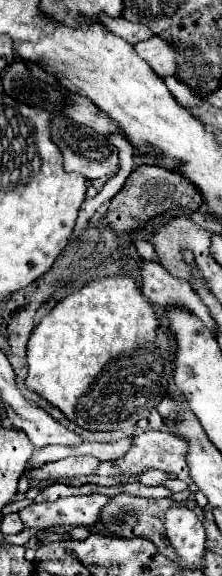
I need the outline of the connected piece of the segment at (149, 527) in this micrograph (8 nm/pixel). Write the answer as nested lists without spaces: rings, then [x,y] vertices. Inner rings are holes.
[[[121,492],[121,494],[113,496],[113,498],[103,506],[103,510],[101,510],[101,514],[99,514],[99,520],[101,520],[101,524],[107,528],[107,532],[109,532],[111,536],[131,536],[131,538],[133,538],[133,536],[139,536],[139,538],[147,538],[147,540],[151,540],[151,542],[157,546],[157,550],[159,550],[165,558],[175,560],[173,550],[171,550],[169,544],[167,544],[167,538],[159,532],[159,530],[163,530],[163,518],[161,518],[161,516],[165,516],[167,508],[169,508],[169,500],[139,498],[139,496],[131,496],[131,494],[127,494],[127,492]]]

